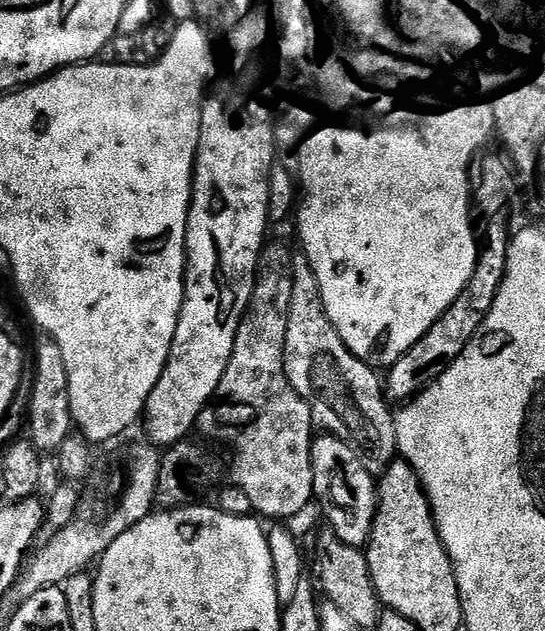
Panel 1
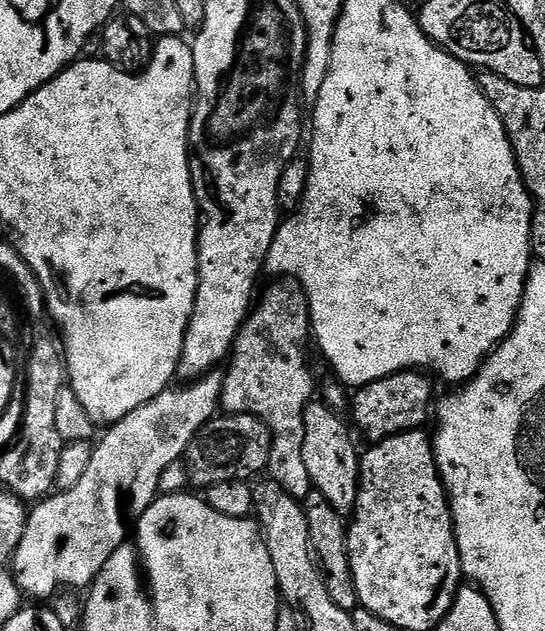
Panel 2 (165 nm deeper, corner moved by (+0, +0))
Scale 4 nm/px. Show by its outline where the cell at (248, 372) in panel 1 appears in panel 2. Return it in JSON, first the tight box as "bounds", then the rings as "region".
{"bounds":[220,278,313,501],"region":[[[276,278],[272,285],[264,292],[264,297],[259,297],[258,303],[249,311],[248,319],[244,321],[244,325],[240,328],[236,341],[232,344],[230,359],[227,361],[226,369],[223,373],[224,389],[220,395],[220,403],[225,413],[240,413],[242,415],[254,415],[262,422],[266,422],[268,429],[272,431],[272,453],[270,454],[270,462],[268,463],[267,475],[270,477],[271,483],[282,486],[282,490],[286,490],[295,500],[304,501],[311,492],[313,492],[312,479],[306,471],[306,462],[302,459],[302,442],[306,438],[306,430],[304,429],[304,412],[308,409],[308,405],[313,403],[312,396],[312,372],[308,369],[308,340],[310,344],[310,333],[312,330],[312,313],[308,310],[308,295],[306,290],[296,278]]]}

